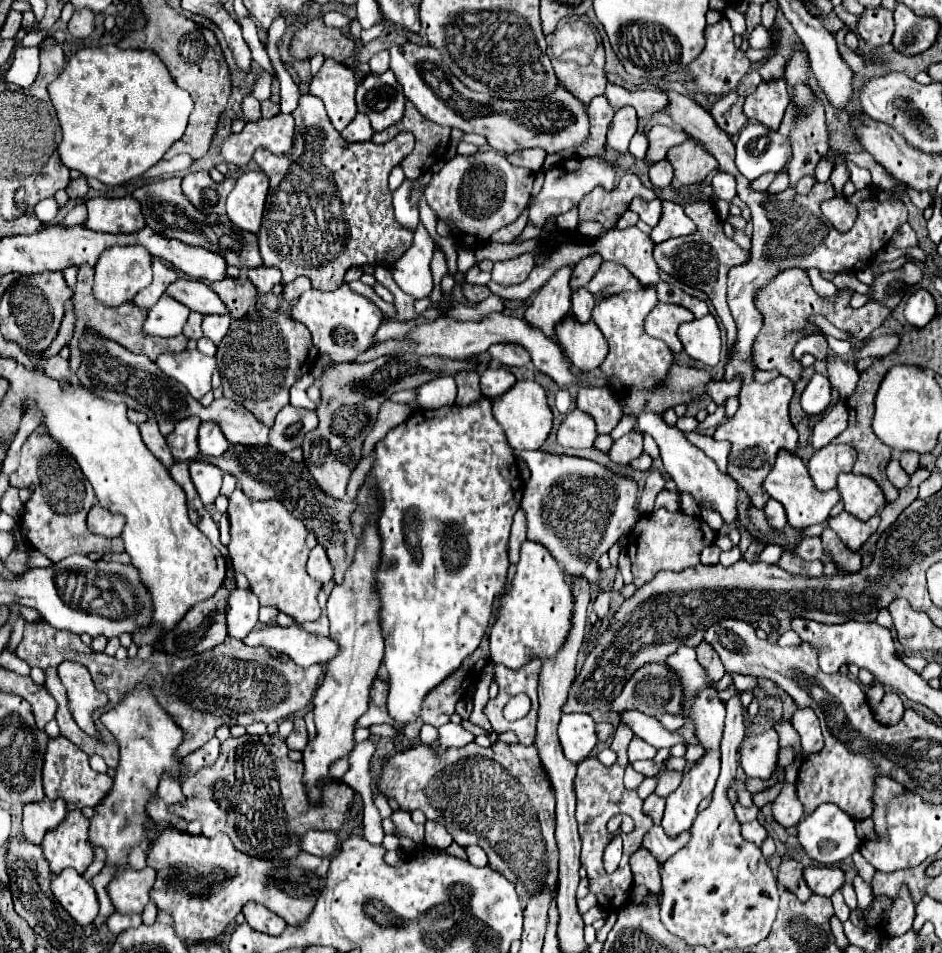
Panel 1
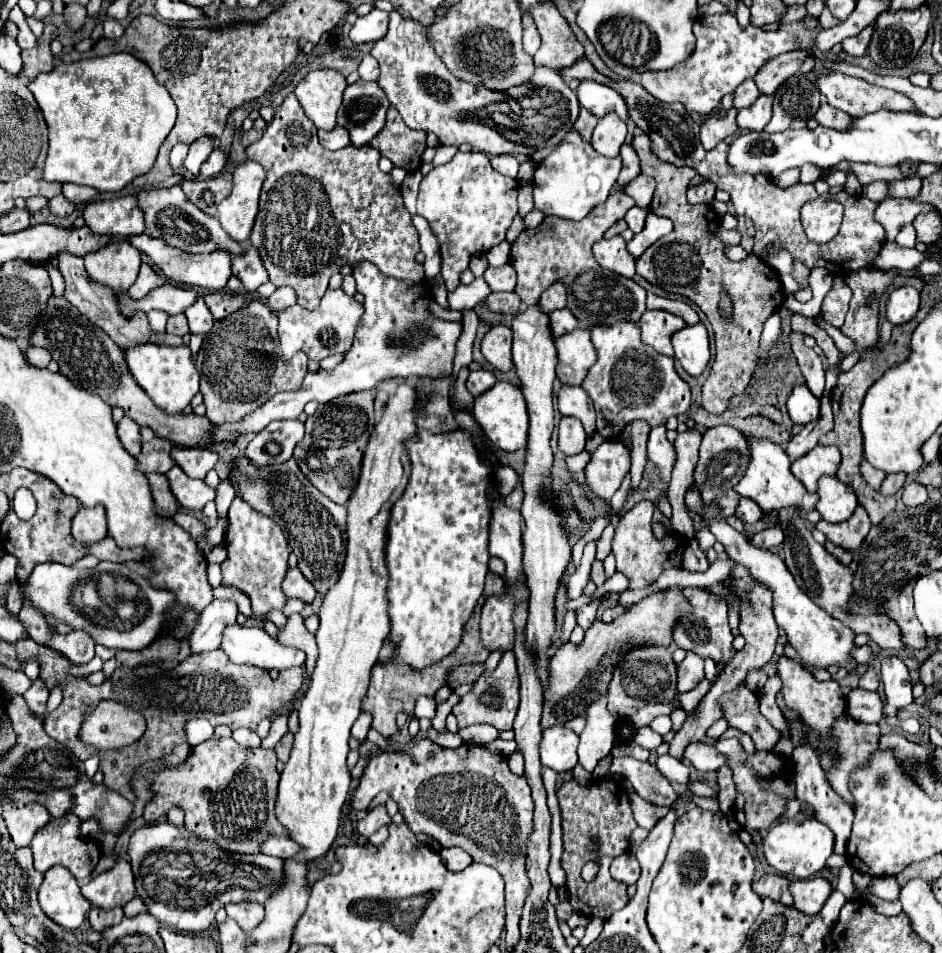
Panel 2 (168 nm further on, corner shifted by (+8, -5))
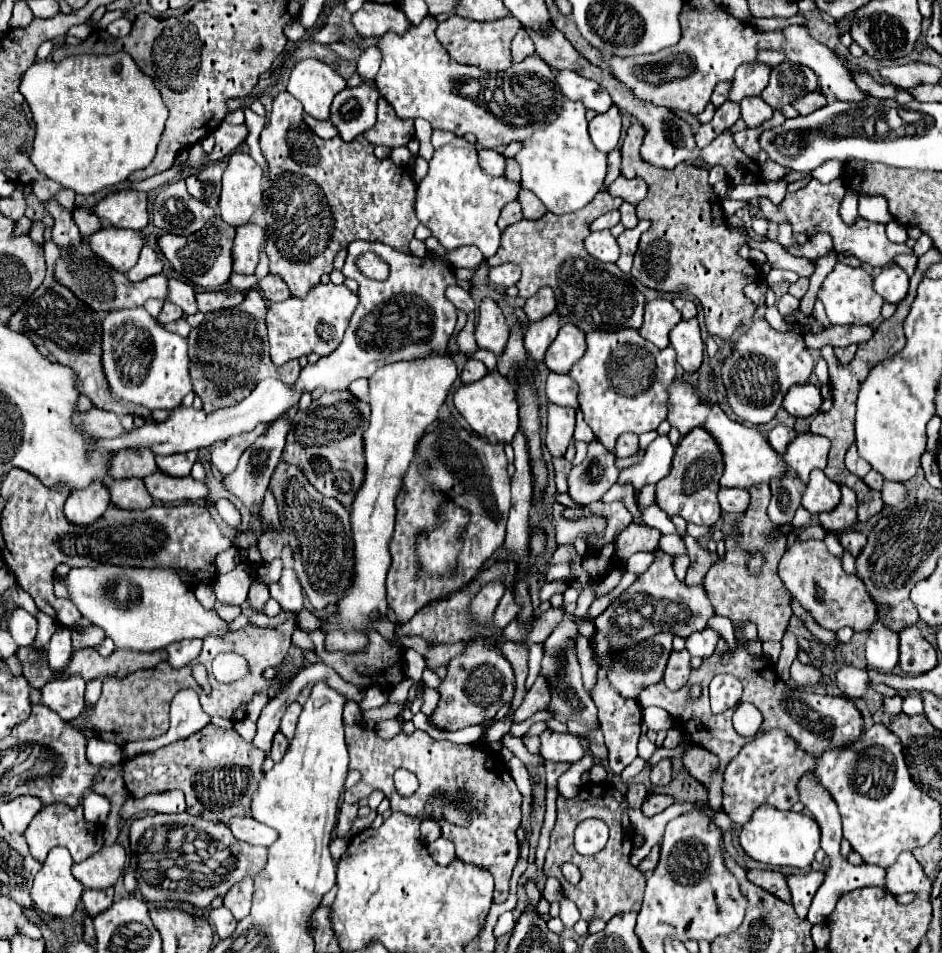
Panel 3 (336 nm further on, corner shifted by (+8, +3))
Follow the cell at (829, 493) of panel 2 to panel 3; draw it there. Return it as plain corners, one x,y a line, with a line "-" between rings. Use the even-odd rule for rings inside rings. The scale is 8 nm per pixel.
814,469
802,495
802,507
806,507
810,513
824,513
832,511
836,503
838,503
838,485
832,483
824,475
824,471

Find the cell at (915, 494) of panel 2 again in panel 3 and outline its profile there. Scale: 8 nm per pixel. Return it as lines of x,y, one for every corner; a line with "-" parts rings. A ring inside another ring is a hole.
886,481
884,485
882,485
882,501
884,501
884,505
898,505
900,501
904,501
904,497
906,497
906,487
902,485
902,483
894,483
894,481

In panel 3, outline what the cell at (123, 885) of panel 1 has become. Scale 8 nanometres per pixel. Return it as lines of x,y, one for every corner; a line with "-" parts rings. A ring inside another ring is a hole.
104,845
100,851
96,851
86,861
72,865
72,875
86,887
86,889
106,889
116,883
116,879
124,871
126,853
124,847

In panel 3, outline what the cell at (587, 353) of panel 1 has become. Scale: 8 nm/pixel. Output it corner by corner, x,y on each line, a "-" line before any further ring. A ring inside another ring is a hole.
564,323
558,337
550,343
544,355
544,365
554,373
568,373
572,363
576,363
586,351
584,333
570,323

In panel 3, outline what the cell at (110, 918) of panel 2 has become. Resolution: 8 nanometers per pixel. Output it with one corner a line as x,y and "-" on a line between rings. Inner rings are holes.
108,887
108,889
84,889
82,901
84,901
86,913
92,917
92,915
106,911
106,907
112,905
112,895
114,895
112,887

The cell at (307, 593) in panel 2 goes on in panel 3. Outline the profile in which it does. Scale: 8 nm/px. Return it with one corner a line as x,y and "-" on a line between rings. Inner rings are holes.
284,569
280,581
270,585
270,597
280,603
282,611
298,613
302,609
304,595
302,595
302,587
292,569

